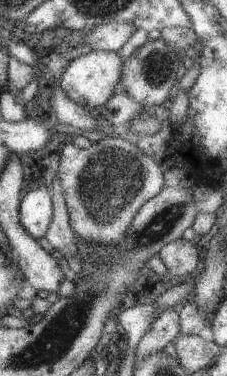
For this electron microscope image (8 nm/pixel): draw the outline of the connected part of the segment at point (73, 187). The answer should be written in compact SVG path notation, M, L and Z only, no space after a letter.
M106 137L91 144L88 149L81 149L72 142L62 145L57 169L62 191L67 204L73 231L83 241L104 243L107 247L119 241L127 242L125 233L139 209L155 197L164 188L164 171L161 163L153 157L147 157L142 149L131 145L125 139Z

